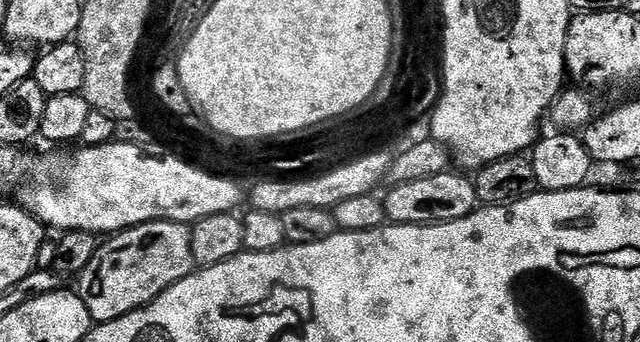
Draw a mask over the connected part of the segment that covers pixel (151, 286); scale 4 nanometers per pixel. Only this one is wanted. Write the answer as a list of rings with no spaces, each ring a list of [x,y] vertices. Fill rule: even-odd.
[[[144,222],[101,241],[94,260],[78,275],[78,293],[93,323],[118,320],[148,306],[162,292],[178,284],[178,280],[193,273],[191,235],[191,229],[182,222]]]

